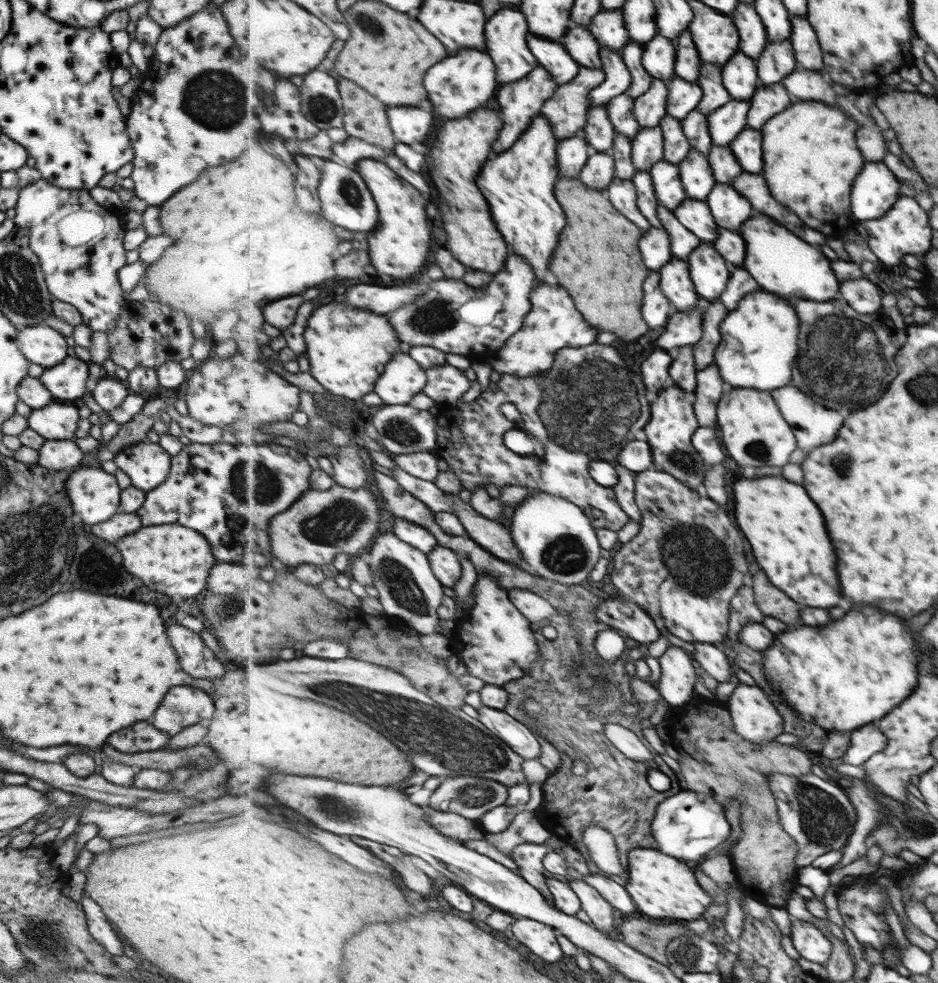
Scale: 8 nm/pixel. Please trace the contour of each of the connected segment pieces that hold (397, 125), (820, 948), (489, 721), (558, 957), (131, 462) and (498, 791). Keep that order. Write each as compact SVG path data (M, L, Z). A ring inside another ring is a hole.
M393 107L389 112L389 118L399 143L423 142L433 128L433 114L421 108Z
M793 918L791 938L796 951L811 962L824 965L832 958L832 941L815 923Z
M482 706L477 710L481 722L498 738L509 744L511 750L524 756L524 759L537 759L541 756L541 744L537 736L519 720L504 710Z
M517 918L511 931L519 942L529 946L537 956L549 962L561 962L565 954L555 938L555 928L530 918Z
M135 443L125 447L112 459L130 480L130 485L147 492L165 480L171 464L170 454L157 443Z
M478 776L449 777L432 793L432 810L461 814L480 820L497 806L507 804L509 787ZM443 800L443 804L441 804Z

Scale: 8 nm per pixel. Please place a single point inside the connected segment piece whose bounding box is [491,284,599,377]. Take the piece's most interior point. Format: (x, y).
(556, 324)

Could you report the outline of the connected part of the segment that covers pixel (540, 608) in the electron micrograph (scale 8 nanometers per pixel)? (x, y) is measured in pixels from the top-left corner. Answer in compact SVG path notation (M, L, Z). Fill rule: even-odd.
M511 589L509 596L513 604L516 604L517 608L533 623L544 621L557 614L557 608L546 598L529 589Z

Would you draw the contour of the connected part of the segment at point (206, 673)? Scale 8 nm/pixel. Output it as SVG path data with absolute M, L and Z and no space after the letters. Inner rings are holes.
M167 626L167 640L179 658L181 670L191 678L215 680L223 677L230 665L215 657L195 632L183 626Z

